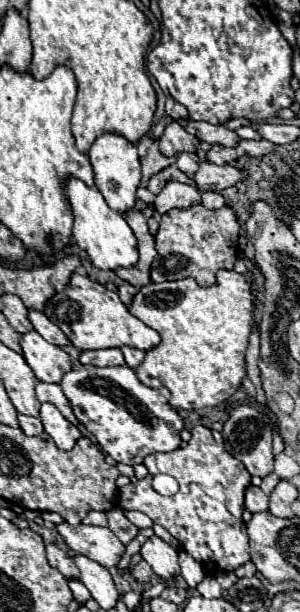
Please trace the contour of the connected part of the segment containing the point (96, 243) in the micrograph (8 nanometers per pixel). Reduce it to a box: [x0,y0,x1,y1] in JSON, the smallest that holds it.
[67,179,137,269]

